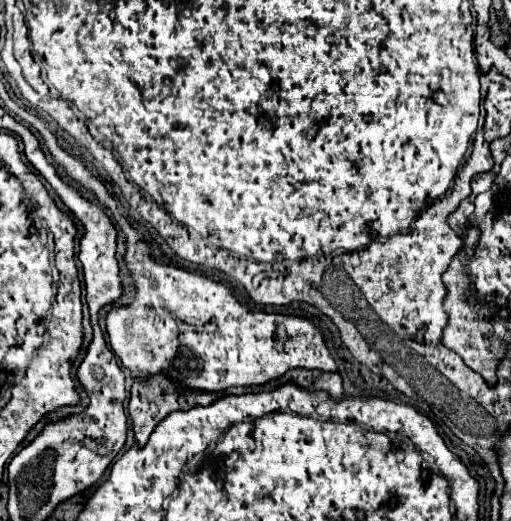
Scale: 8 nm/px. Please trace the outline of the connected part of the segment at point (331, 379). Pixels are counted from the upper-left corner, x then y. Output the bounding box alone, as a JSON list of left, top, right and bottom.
[324,372,342,400]

